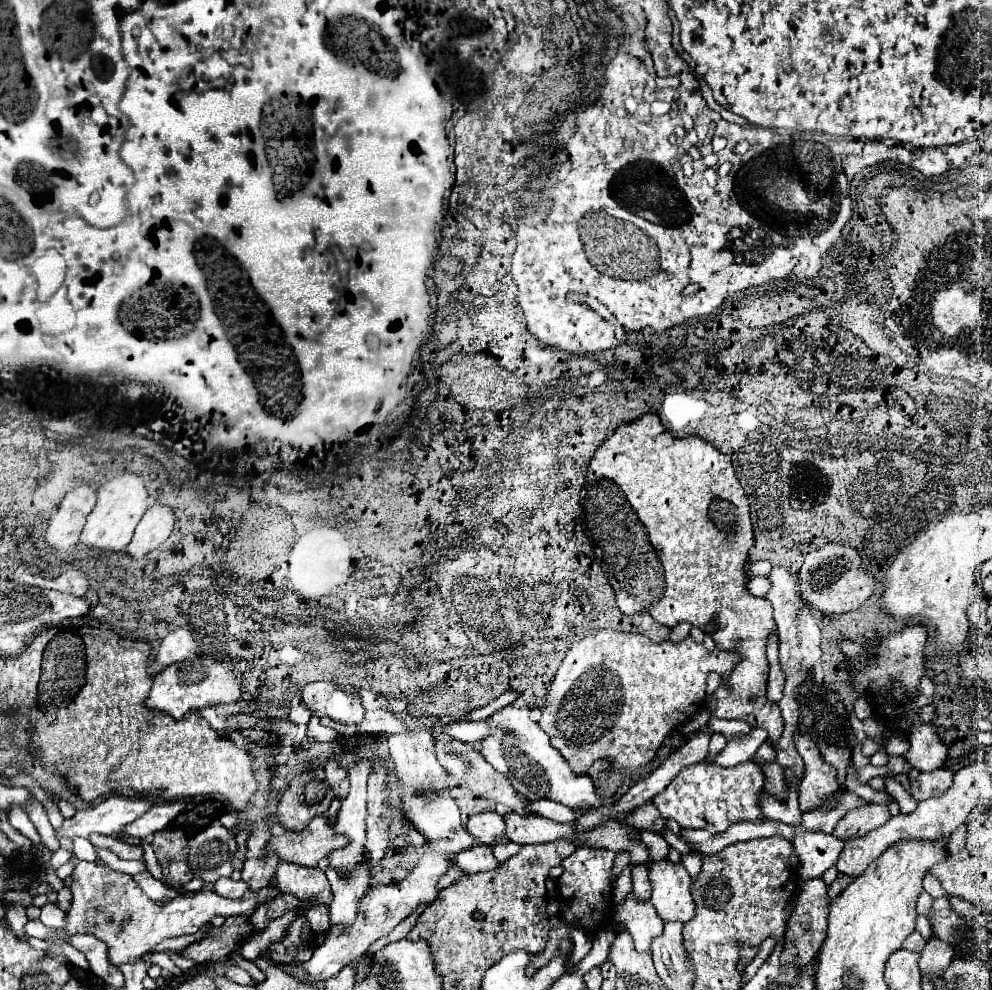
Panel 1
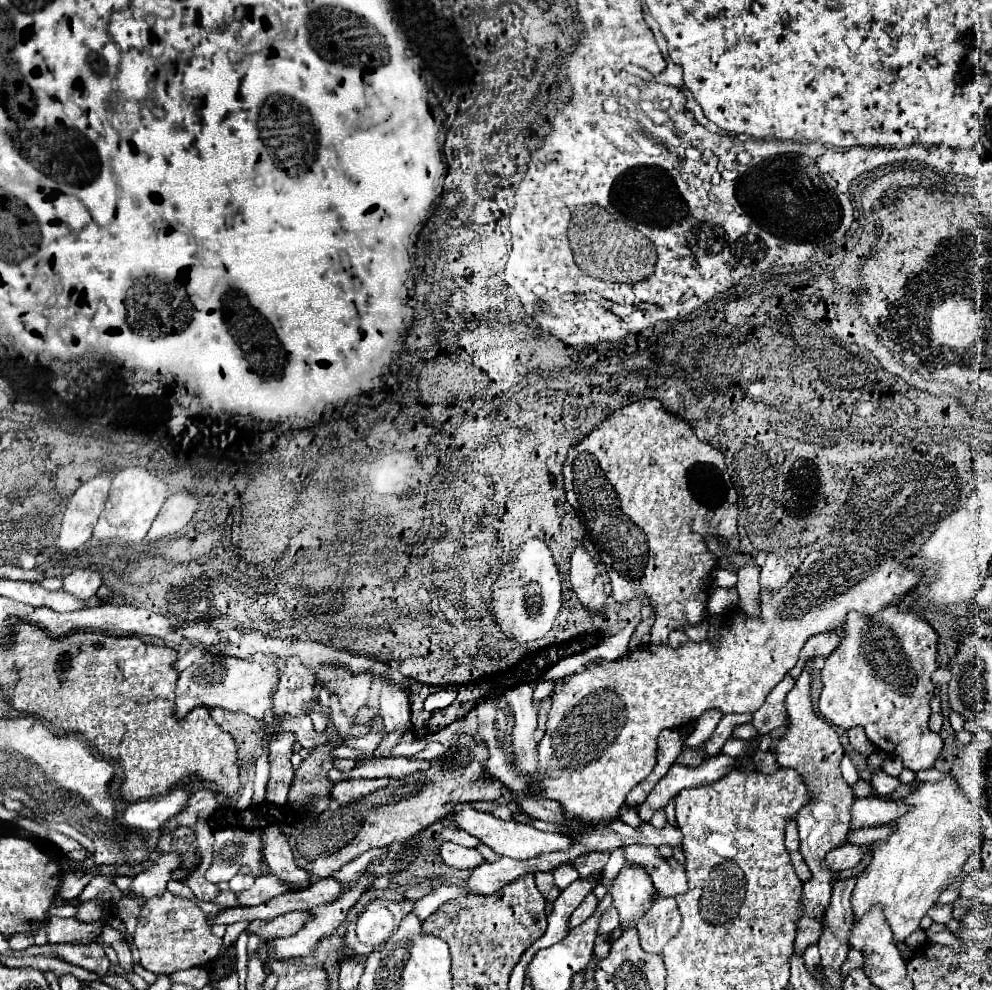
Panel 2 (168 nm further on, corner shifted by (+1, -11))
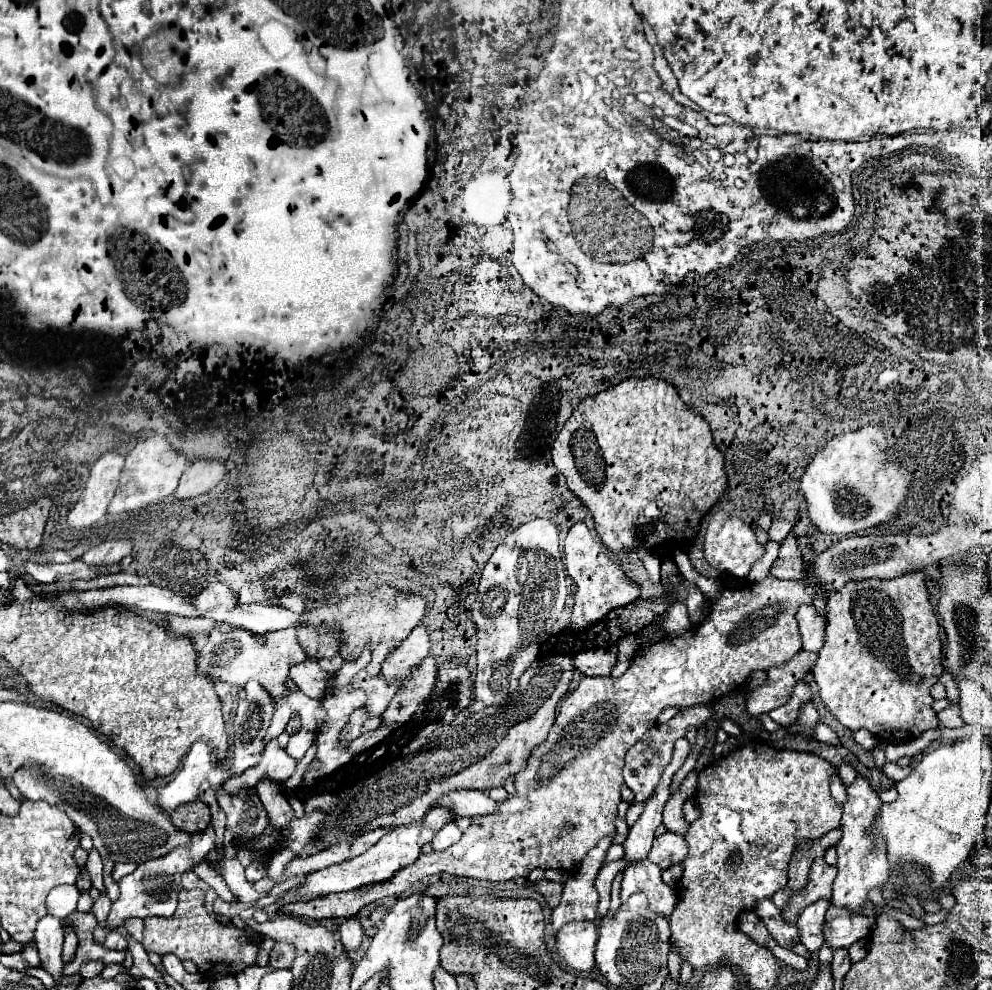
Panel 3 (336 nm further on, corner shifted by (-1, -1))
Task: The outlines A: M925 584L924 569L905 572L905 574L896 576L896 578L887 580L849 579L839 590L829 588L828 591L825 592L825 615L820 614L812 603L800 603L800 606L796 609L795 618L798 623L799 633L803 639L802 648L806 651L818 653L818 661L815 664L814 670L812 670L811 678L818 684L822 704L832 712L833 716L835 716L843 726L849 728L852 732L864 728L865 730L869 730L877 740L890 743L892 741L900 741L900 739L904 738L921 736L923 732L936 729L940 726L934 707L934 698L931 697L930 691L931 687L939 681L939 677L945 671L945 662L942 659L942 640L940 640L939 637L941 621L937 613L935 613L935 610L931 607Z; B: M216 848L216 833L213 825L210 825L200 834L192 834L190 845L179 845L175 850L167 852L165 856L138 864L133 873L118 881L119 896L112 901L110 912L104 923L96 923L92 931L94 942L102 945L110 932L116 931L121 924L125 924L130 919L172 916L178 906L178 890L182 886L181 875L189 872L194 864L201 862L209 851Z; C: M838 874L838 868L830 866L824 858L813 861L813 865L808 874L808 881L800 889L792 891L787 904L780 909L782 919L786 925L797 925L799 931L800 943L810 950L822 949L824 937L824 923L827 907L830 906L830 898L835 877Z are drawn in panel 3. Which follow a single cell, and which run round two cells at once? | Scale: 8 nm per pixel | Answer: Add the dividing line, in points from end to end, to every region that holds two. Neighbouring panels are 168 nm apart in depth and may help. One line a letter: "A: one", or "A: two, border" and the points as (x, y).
A: two, border (824, 615), (827, 625), (824, 641), (818, 652)
B: one
C: two, border (829, 899), (821, 897), (811, 903), (795, 920), (796, 924)

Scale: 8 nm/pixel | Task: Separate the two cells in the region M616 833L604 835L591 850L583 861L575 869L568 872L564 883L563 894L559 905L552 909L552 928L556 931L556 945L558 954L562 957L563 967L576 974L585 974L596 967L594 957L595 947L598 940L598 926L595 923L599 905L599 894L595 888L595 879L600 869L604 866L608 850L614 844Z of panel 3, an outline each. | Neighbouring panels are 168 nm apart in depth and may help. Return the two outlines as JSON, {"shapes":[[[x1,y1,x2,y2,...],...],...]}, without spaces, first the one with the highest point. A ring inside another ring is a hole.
{"shapes":[[[616,833,604,835,591,850,587,851,587,855,583,861,579,863,575,869,568,872,566,883,564,883,563,894,559,905,552,909,552,928,558,931,560,927,566,926,568,922,579,920,594,921,597,916,599,905,599,894,595,888,595,879,600,869,604,866,608,850,614,844]],[[579,920,568,922,566,926,560,927,556,932,556,948,563,959,561,963,564,968,576,974,585,974,596,967,594,953,598,940,598,926,595,921]]]}

